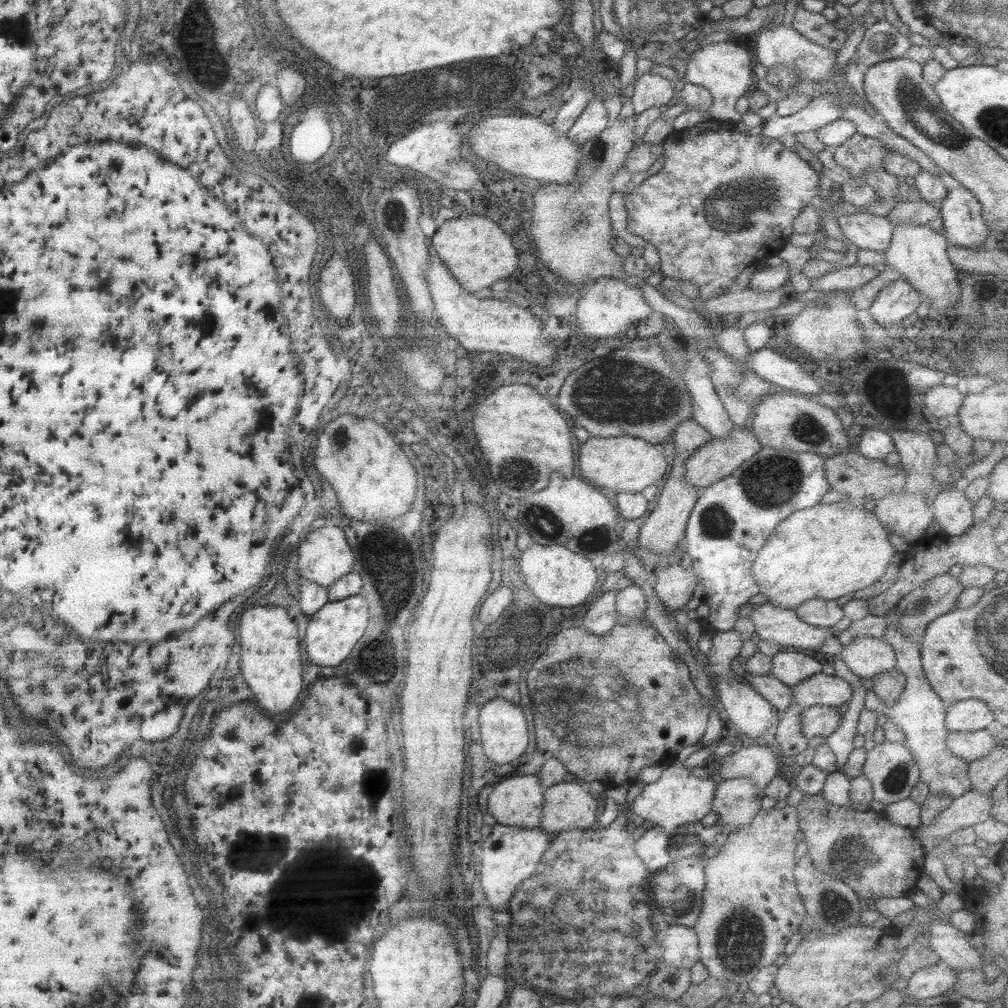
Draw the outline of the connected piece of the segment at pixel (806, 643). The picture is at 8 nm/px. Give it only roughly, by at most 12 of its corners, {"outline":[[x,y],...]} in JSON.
{"outline":[[765,602],[747,616],[760,640],[817,650],[831,635]]}

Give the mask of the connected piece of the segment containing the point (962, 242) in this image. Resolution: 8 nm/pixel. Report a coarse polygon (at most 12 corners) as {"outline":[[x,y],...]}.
{"outline":[[946,190],[938,208],[946,243],[976,250],[993,241],[979,201]]}

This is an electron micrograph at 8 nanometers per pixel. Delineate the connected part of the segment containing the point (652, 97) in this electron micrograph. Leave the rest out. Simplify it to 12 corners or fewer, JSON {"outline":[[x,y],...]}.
{"outline":[[644,73],[633,83],[634,114],[673,98],[674,81]]}

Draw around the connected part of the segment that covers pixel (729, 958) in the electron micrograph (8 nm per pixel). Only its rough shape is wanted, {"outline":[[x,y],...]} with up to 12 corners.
{"outline":[[796,807],[759,809],[703,861],[708,976],[773,964],[805,910]]}

